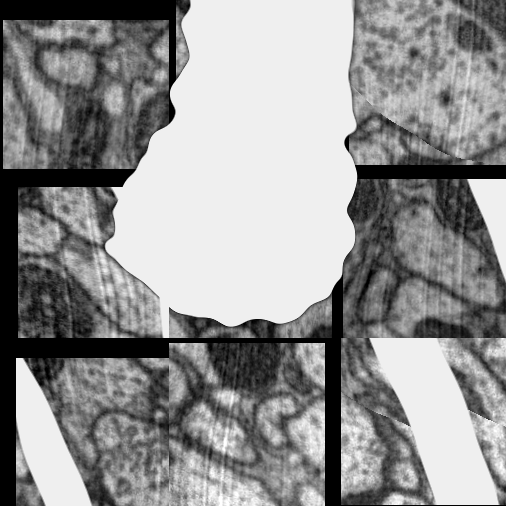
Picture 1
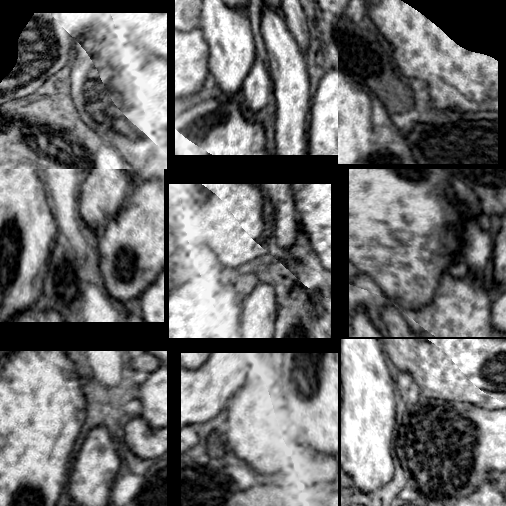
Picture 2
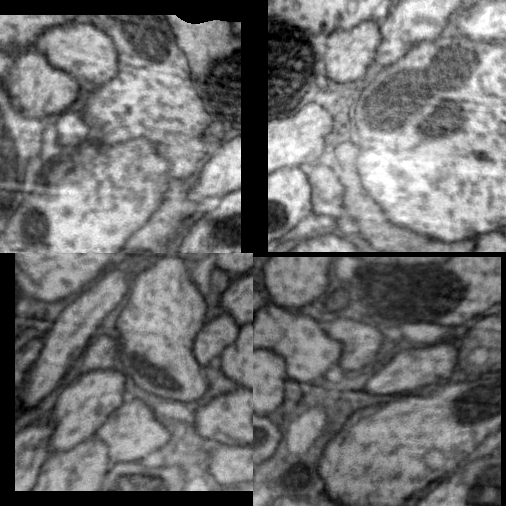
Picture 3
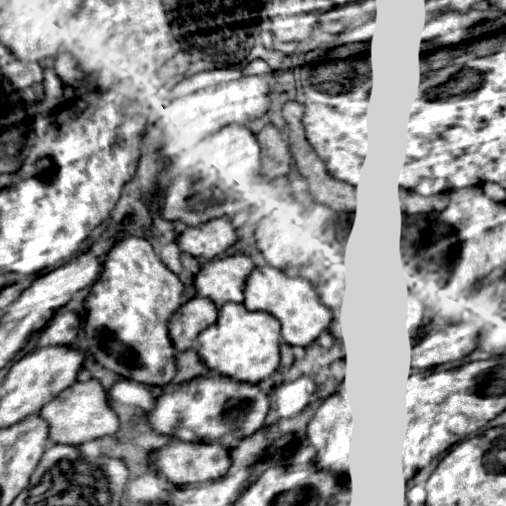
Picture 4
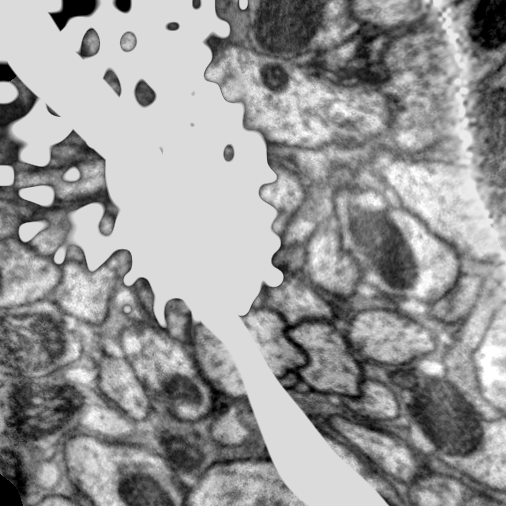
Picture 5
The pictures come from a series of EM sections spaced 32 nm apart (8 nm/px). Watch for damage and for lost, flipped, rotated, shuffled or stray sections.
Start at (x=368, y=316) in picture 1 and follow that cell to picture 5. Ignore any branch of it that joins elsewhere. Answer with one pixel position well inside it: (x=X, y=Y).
(x=455, y=306)

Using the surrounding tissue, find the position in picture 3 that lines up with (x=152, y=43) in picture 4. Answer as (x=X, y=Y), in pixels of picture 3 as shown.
(x=187, y=116)

